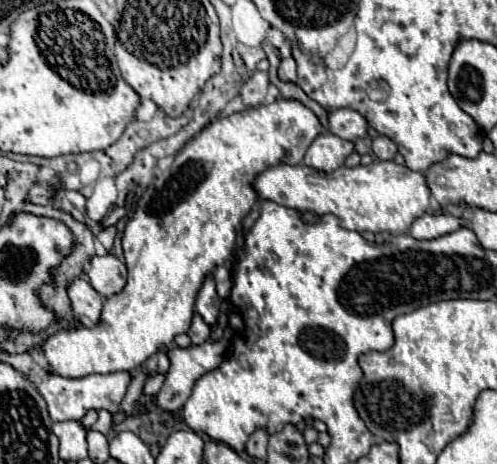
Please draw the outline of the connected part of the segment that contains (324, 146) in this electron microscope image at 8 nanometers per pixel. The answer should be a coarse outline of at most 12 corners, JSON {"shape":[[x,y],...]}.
{"shape":[[331,132],[305,152],[305,166],[333,172],[355,150]]}

